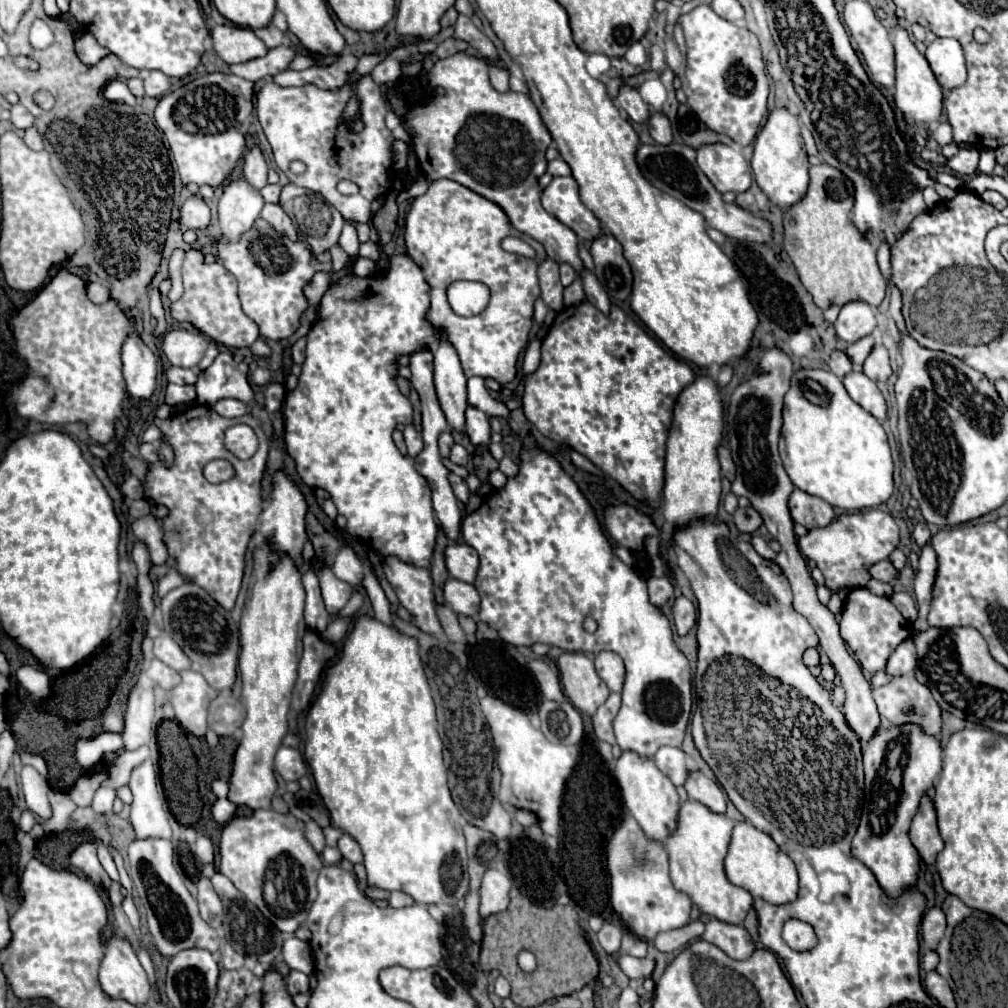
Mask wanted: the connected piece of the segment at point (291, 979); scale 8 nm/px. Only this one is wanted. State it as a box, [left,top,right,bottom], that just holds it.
[286,970,310,994]

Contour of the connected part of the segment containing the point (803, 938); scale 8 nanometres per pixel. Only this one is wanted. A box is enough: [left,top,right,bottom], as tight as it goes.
[782,920,816,952]

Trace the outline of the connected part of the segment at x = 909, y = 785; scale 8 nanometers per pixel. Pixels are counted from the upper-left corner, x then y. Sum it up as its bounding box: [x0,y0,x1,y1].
[852,722,940,896]

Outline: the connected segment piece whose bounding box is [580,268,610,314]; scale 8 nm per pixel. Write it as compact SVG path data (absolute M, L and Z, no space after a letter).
M582 268L580 276L582 276L582 286L584 286L586 300L592 302L600 312L608 314L608 310L610 310L610 298L606 294L606 290L602 288L602 284L598 282L598 278L594 276L594 272L588 270L588 268Z

